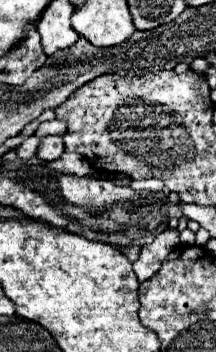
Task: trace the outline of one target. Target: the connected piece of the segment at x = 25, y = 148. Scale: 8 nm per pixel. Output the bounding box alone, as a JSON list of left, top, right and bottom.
[16,134,38,160]

